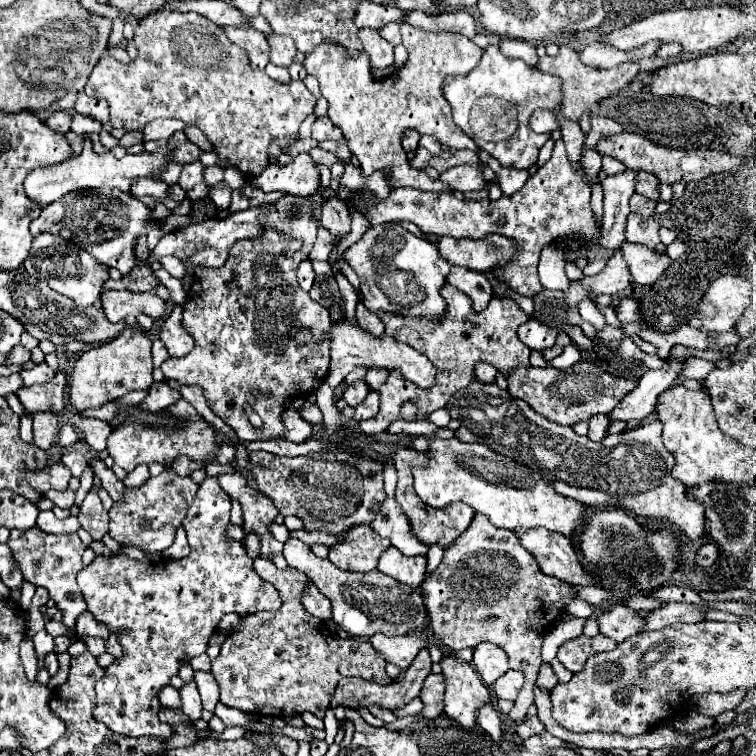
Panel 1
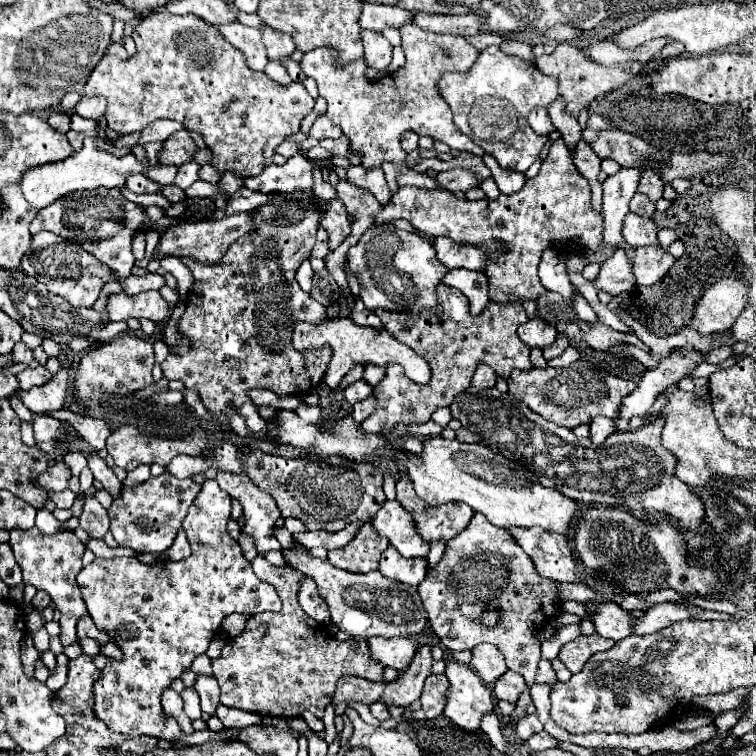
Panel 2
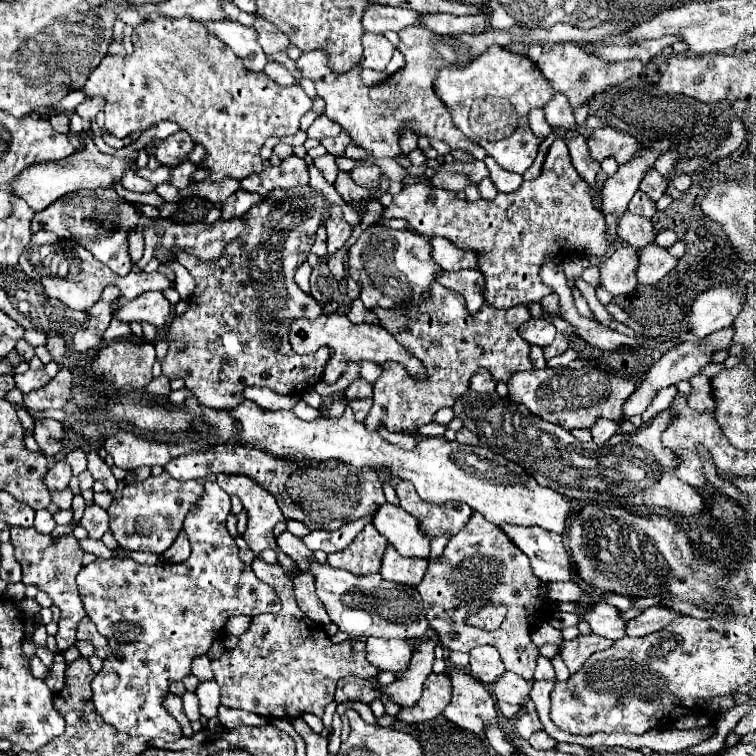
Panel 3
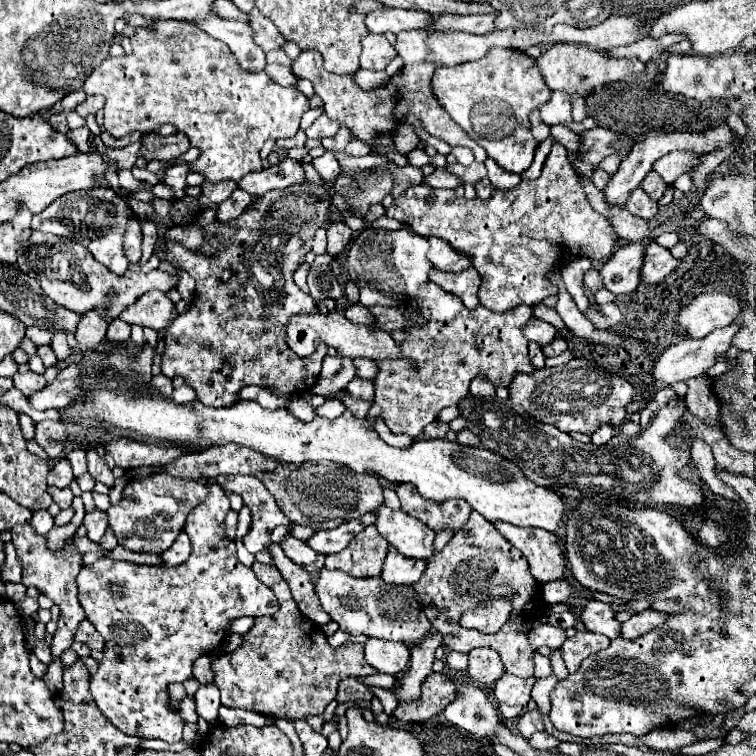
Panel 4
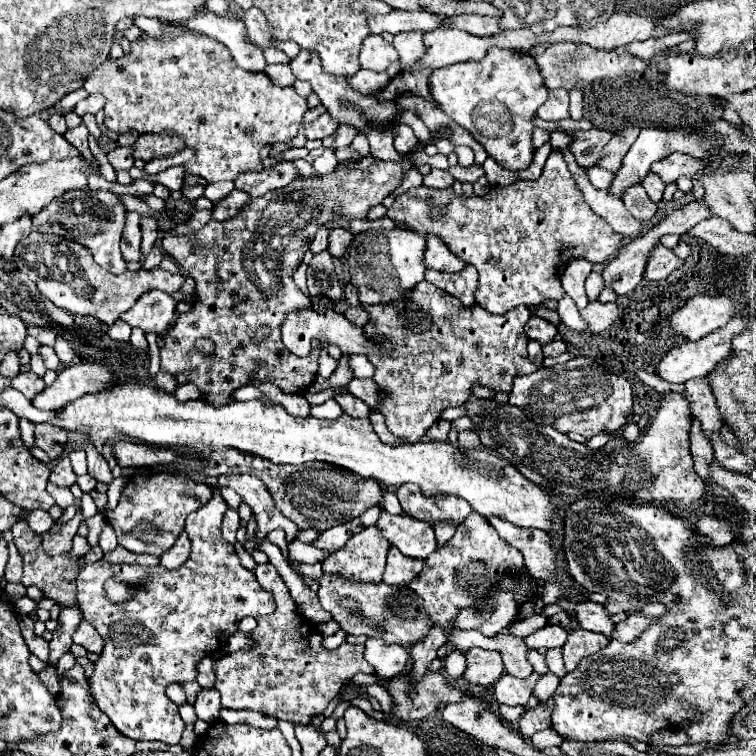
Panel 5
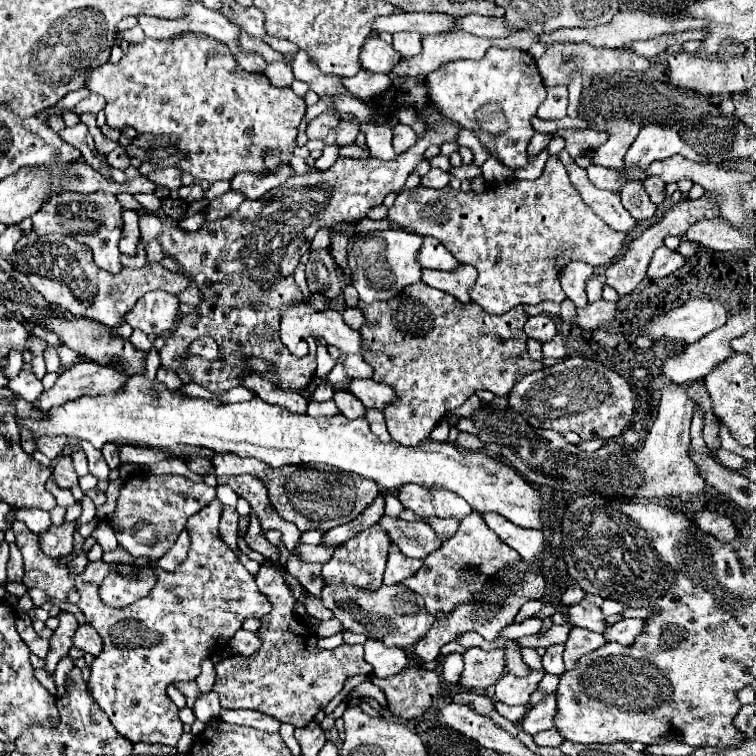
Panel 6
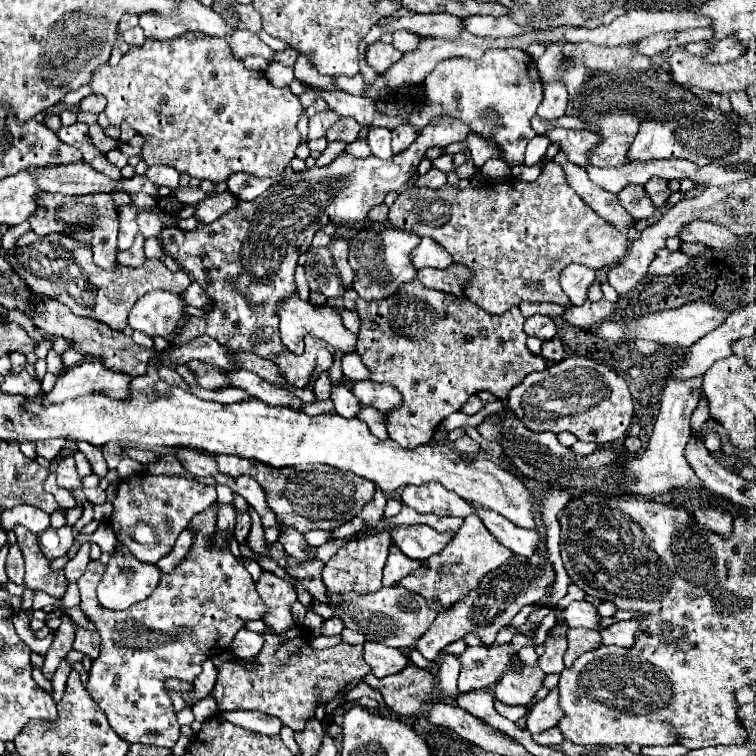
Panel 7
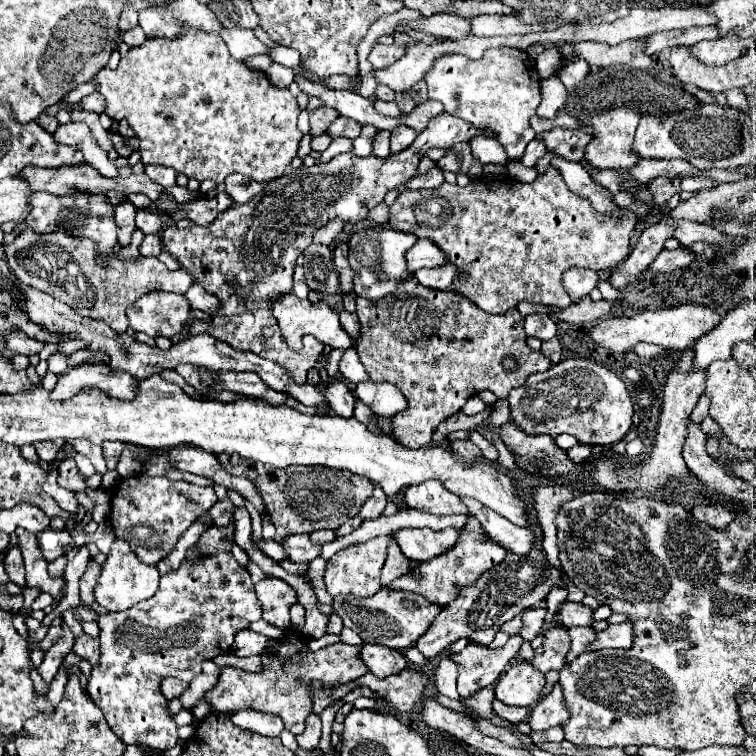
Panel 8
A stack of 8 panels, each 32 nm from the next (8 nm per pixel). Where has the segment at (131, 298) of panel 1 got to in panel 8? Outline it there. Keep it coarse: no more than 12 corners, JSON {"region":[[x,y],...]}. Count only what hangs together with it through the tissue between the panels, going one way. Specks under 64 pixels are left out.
{"region":[[148,292],[126,312],[130,328],[176,338],[192,318],[182,294]]}

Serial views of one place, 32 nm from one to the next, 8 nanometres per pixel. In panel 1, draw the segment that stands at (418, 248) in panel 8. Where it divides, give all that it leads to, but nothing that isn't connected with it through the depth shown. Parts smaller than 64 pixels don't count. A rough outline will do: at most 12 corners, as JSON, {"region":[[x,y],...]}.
{"region":[[504,236],[488,240],[438,238],[440,258],[450,266],[484,272],[512,258]]}

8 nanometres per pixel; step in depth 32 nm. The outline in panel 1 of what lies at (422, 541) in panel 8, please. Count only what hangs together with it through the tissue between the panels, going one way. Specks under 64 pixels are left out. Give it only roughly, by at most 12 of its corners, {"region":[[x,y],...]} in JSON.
{"region":[[386,498],[370,524],[404,556],[426,556],[404,510]]}

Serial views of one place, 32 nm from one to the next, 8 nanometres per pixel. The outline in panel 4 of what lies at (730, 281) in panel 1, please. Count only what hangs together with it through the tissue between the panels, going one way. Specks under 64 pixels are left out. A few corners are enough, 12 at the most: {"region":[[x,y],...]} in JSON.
{"region":[[730,292],[700,294],[676,316],[698,340],[738,316]]}

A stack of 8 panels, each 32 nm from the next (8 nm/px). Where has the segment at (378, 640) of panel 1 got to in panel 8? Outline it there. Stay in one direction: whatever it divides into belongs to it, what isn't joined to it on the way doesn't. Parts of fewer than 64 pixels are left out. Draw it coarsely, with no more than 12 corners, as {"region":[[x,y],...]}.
{"region":[[364,644],[360,658],[376,678],[406,668],[398,650]]}

